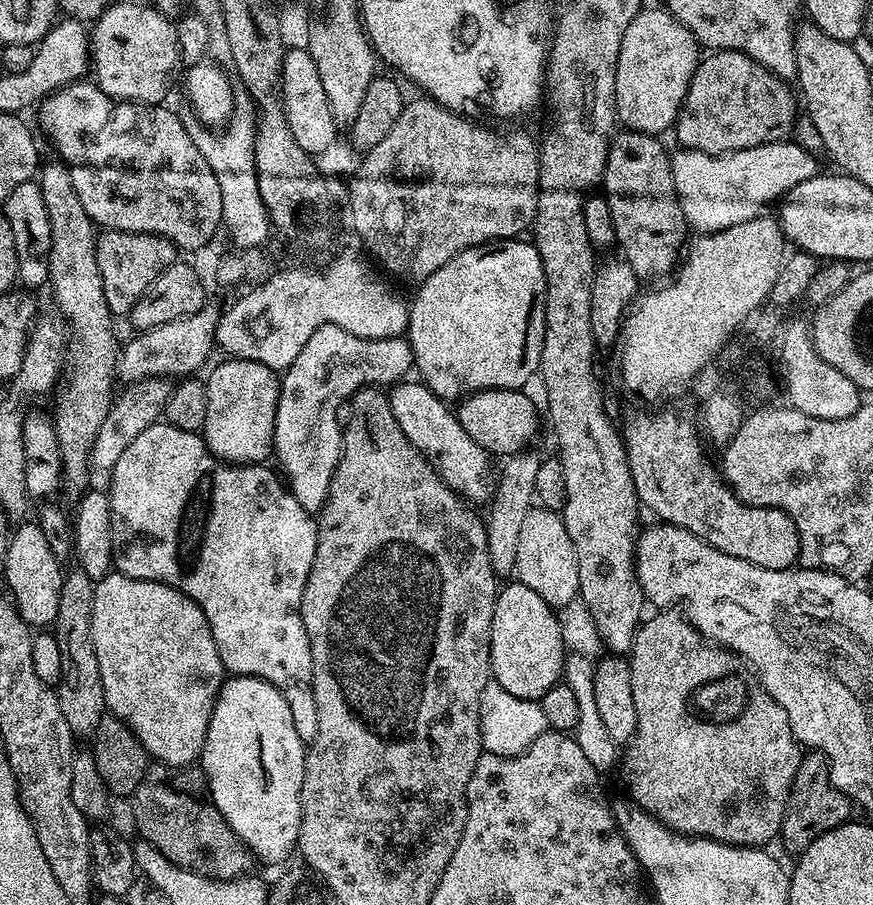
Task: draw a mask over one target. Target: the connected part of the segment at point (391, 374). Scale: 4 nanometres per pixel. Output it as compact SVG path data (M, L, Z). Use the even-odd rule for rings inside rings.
M321 325L310 337L296 360L283 373L280 380L278 406L275 410L275 442L273 453L280 462L281 475L286 486L298 502L310 513L317 513L328 496L333 472L340 461L343 444L342 422L338 420L340 405L347 403L358 389L370 385L392 386L401 383L413 369L413 350L405 337L364 339L338 325Z

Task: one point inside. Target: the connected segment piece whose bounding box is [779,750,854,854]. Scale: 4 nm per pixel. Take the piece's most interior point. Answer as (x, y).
(815, 806)

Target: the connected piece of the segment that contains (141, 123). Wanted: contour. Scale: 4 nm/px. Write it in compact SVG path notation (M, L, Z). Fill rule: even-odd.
M77 82L39 101L40 124L52 139L61 161L67 164L78 198L92 223L114 232L145 232L170 240L177 249L204 247L223 225L222 194L210 164L185 130L179 113L160 104L116 100L95 82Z

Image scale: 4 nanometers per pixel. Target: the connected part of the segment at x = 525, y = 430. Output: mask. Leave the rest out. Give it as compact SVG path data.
M491 388L472 392L459 401L455 409L462 430L478 442L489 454L507 458L527 449L536 436L536 404L527 396L527 391L514 388Z

